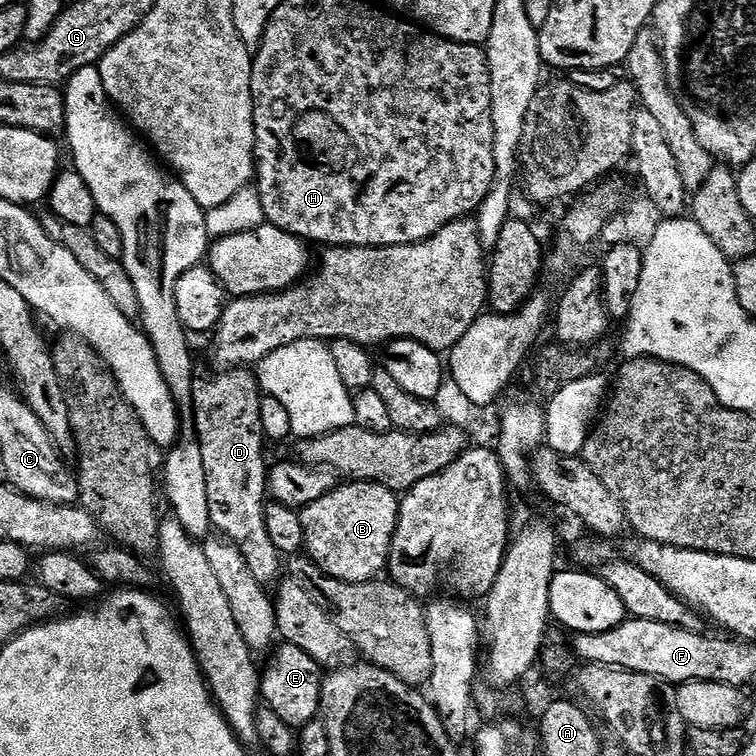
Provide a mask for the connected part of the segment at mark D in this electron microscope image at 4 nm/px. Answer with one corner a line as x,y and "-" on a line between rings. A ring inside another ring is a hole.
247,367
229,368
217,371
215,374
217,376
208,376
205,380
196,378
193,382
196,432
202,450
202,466
206,470
206,498
210,502
212,528
220,531
217,533
223,539
236,545
242,558
246,558
246,566
250,566
250,574
254,578
258,578
260,584
272,586
281,579
282,557
278,546
274,546
274,542
270,542
264,513
264,505
270,496
268,490
270,464
269,461
264,461
266,437
262,430
262,414
260,413
262,385
257,382
255,371
249,370

